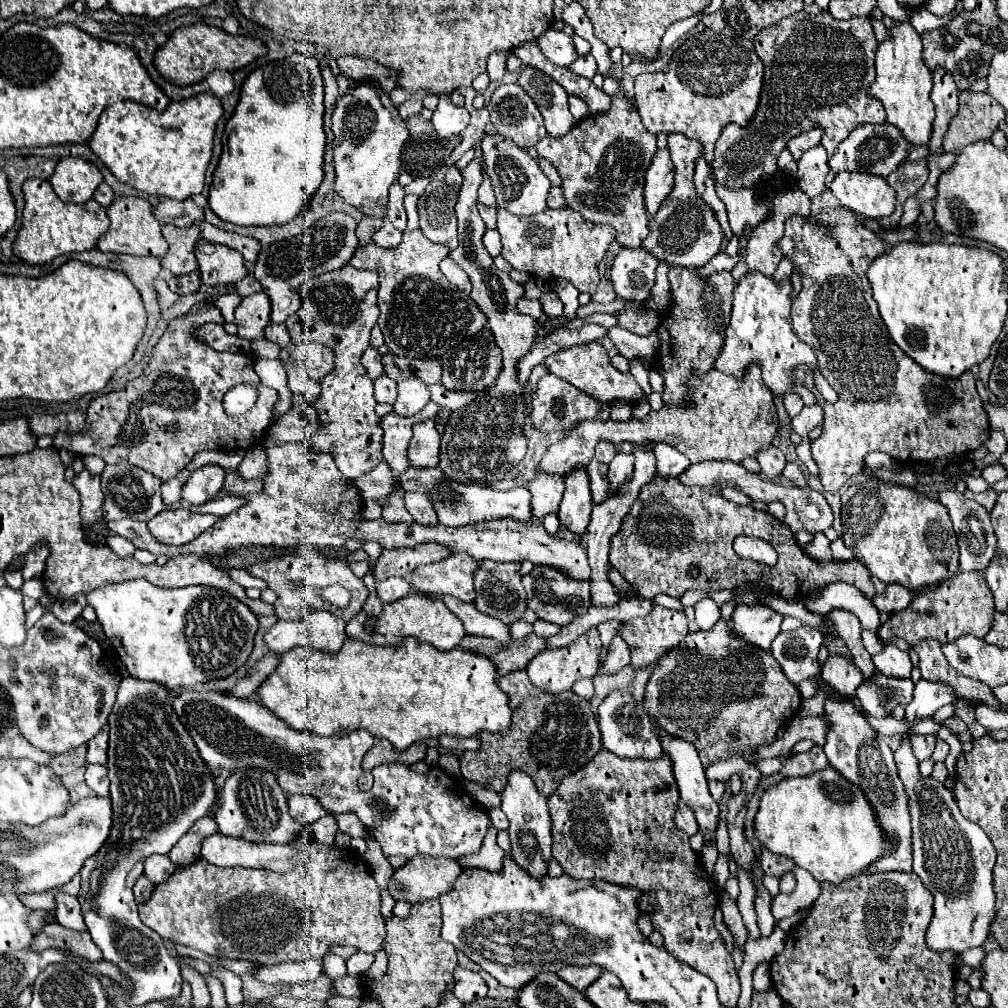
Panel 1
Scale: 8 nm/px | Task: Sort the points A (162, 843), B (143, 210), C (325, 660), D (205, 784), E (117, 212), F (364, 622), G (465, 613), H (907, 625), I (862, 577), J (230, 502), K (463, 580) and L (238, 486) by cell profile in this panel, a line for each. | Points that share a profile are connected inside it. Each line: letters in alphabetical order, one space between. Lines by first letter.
A D
B E
C
F
G
H
I
J
K
L

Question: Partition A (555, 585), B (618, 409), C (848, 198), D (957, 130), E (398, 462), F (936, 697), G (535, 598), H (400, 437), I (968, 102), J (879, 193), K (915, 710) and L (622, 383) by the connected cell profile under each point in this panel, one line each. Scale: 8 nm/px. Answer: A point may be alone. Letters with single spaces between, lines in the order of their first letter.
A G
B
C J
D I
E H
F K
L

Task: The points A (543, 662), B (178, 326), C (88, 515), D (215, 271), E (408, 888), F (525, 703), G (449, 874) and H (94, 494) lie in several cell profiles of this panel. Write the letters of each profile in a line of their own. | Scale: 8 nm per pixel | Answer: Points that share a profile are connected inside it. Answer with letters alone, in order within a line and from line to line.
A
B
C H
D
E G
F

